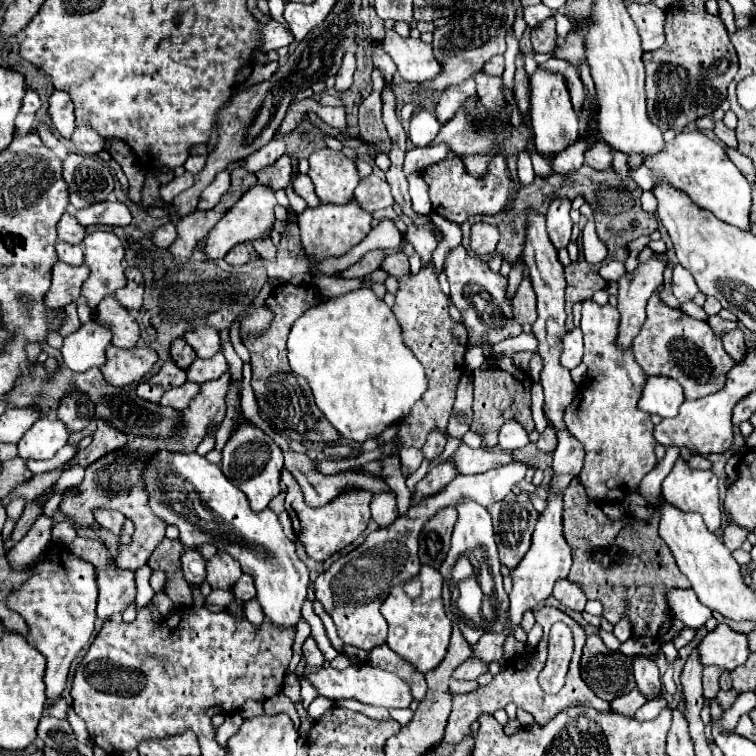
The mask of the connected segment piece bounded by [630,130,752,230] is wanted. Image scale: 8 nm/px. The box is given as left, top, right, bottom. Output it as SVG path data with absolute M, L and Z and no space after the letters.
M698 130L680 132L672 142L666 144L664 152L660 152L658 156L648 160L640 168L632 170L630 176L642 190L650 190L654 186L656 178L664 178L674 188L688 194L694 204L710 210L718 220L738 226L742 230L748 230L752 186L742 176L742 172L730 162L724 148Z

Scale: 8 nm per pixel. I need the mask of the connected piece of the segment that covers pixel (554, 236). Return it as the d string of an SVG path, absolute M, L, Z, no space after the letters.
M552 198L546 214L548 224L548 236L556 248L568 246L570 234L572 234L572 220L570 220L570 208L572 202L568 198Z

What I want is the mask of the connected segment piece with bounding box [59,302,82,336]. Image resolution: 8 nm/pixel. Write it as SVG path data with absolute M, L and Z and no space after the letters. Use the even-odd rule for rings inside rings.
M76 302L68 304L68 306L66 306L66 312L66 322L64 322L59 332L61 336L68 336L74 333L82 325L80 318L78 317L78 312L76 312Z

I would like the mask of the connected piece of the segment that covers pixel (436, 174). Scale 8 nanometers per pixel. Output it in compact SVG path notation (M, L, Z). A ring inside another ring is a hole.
M450 152L442 162L424 168L422 178L430 186L430 200L432 200L434 212L444 216L450 222L456 222L456 224L464 224L470 216L476 216L476 214L494 216L494 214L502 212L508 204L510 188L512 188L512 180L508 176L508 166L506 166L504 156L494 156L486 178L476 180L464 170L460 156Z

